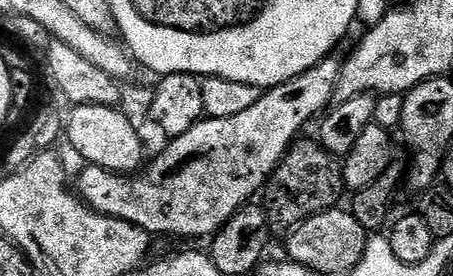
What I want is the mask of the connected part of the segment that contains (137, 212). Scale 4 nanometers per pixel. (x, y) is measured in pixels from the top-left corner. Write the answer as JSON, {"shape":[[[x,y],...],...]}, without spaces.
{"shape":[[[325,59],[305,70],[305,74],[266,89],[256,104],[233,118],[198,120],[185,134],[168,139],[155,161],[134,174],[110,172],[96,164],[87,164],[79,172],[79,181],[76,184],[74,181],[74,191],[97,214],[129,222],[155,238],[214,237],[240,208],[264,191],[275,167],[302,133],[299,131],[311,119],[314,121],[328,111],[335,100],[340,65],[338,59]]]}

